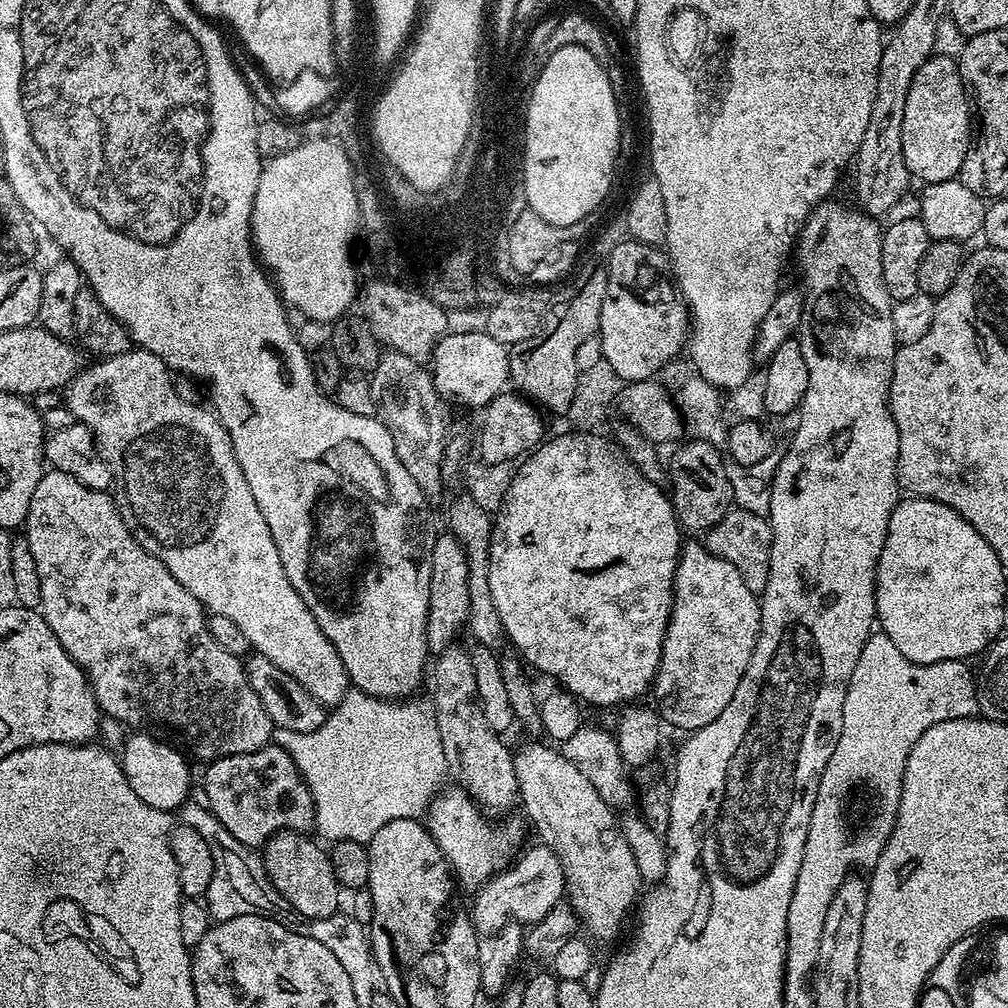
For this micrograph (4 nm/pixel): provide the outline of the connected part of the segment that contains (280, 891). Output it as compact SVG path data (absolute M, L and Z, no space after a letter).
M289 828L274 833L262 845L264 872L268 875L267 883L271 891L297 917L304 920L330 918L337 915L339 908L336 907L340 904L342 889L334 874L331 855L325 849L323 852L310 837L311 835L295 832Z

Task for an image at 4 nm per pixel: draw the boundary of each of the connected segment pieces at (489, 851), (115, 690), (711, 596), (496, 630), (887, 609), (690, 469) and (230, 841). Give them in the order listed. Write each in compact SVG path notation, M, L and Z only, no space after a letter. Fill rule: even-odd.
M447 788L432 797L426 813L427 831L442 850L455 879L459 883L461 880L466 887L472 888L471 890L476 890L493 875L509 867L513 859L512 844L504 840L503 834L491 824L492 820L481 811L476 801L463 788Z
M55 470L45 471L38 486L34 486L34 498L30 498L26 521L26 539L30 554L34 554L34 562L38 565L38 578L42 578L42 602L39 611L50 630L54 630L54 638L62 642L62 650L66 650L66 654L70 654L72 661L84 671L92 688L92 697L105 717L113 716L124 724L136 724L132 726L144 726L147 720L152 724L161 724L162 727L176 732L177 738L181 740L179 743L186 749L189 757L197 756L203 762L211 762L230 754L250 754L264 747L273 739L274 725L270 714L266 714L266 706L262 706L262 698L258 698L258 694L254 694L254 686L250 686L241 657L226 654L222 646L214 642L214 638L208 633L208 616L204 605L198 598L194 598L194 594L190 594L190 590L186 590L186 586L182 586L182 582L178 582L178 578L170 574L162 561L154 558L154 554L147 552L135 540L124 524L117 501L110 497L108 492L87 488L82 482L78 482L78 478Z
M685 543L680 550L680 565L676 568L676 586L672 597L672 616L668 620L668 632L664 636L664 645L660 655L660 665L656 667L654 693L655 707L665 725L673 724L676 728L685 728L691 734L697 728L706 726L730 706L746 666L754 654L754 646L760 637L760 602L757 593L742 582L742 574L718 558L703 543Z
M461 494L448 508L447 531L456 537L456 541L464 548L466 566L468 567L468 593L470 594L470 610L468 611L467 631L472 631L472 640L484 644L493 654L499 653L499 648L506 644L504 627L498 618L498 610L494 606L494 594L490 594L490 566L488 551L492 545L493 517L483 512L472 497Z
M921 496L901 499L890 514L886 542L882 546L882 554L876 567L876 618L879 631L885 632L890 642L894 642L894 646L898 646L898 650L902 650L902 654L906 654L906 658L910 658L910 662L915 664L933 664L943 660L967 661L968 656L979 657L1002 632L1000 627L1004 624L1004 572L1005 565L1001 564L998 554L994 554L990 542L986 542L986 538L982 538L982 534L978 534L978 530L974 530L974 526L970 526L970 522L962 518L962 514L942 502L927 500Z
M689 439L687 443L681 443L681 448L669 460L667 457L666 480L669 485L672 483L670 499L681 529L688 531L689 528L692 532L703 534L722 522L722 518L726 518L728 511L734 507L730 478L726 478L726 460L719 447L695 439Z
M192 803L181 804L178 815L180 815L179 819L183 823L196 830L209 844L210 854L213 858L213 874L210 878L209 888L205 890L202 897L209 917L213 921L219 922L230 918L238 918L242 914L258 914L259 916L270 916L279 924L291 925L292 920L294 920L293 913L284 906L276 908L276 904L278 905L277 897L263 883L260 885L252 877L252 868L248 865L247 858L240 856L241 849L236 843L236 839L228 835L226 826L222 826L222 822L218 822L216 815L203 803Z

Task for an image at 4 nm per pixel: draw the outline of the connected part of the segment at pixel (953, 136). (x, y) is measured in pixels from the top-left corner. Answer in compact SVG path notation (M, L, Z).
M933 54L929 60L922 62L922 66L918 66L918 74L914 74L914 82L910 82L910 94L906 94L906 110L902 114L902 158L908 167L909 177L916 179L917 176L924 186L959 177L972 134L972 110L960 77L960 65L953 57L951 60L940 55Z

